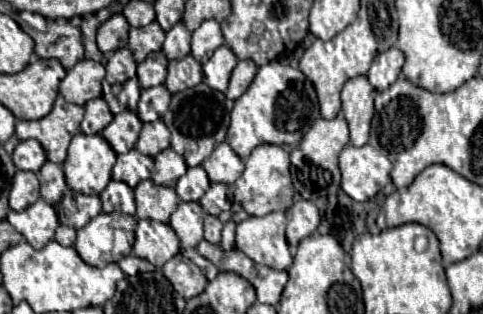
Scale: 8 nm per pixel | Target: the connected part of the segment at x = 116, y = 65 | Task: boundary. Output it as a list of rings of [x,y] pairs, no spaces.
[[[118,49],[110,55],[106,63],[106,81],[110,85],[114,83],[124,83],[126,79],[136,77],[137,63],[132,59],[130,49]]]

